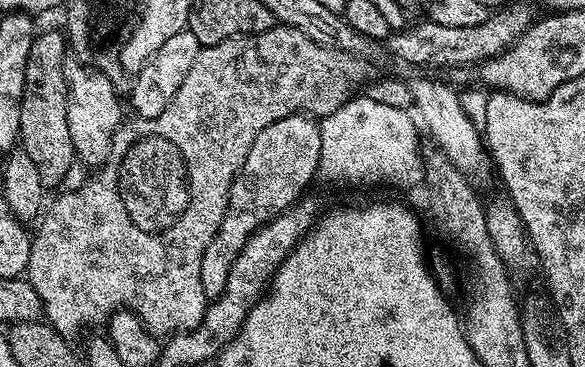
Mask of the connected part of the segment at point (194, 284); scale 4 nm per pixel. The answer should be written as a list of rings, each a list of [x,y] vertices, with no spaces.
[[[275,26],[266,30],[265,32],[256,32],[252,35],[241,35],[236,37],[226,38],[225,41],[218,42],[217,45],[210,45],[208,47],[201,47],[198,58],[194,58],[194,66],[190,66],[190,74],[186,74],[186,78],[182,81],[182,86],[178,86],[178,94],[174,94],[174,98],[170,102],[170,106],[166,106],[166,110],[162,110],[162,114],[158,114],[158,118],[153,120],[141,120],[139,118],[131,118],[132,120],[125,119],[120,125],[120,129],[112,135],[112,149],[106,158],[106,162],[101,164],[99,169],[91,173],[90,179],[84,185],[77,188],[69,187],[67,190],[61,191],[62,194],[56,201],[47,205],[46,211],[39,217],[38,225],[40,229],[34,232],[32,236],[32,249],[30,250],[30,262],[28,263],[28,271],[26,279],[32,283],[34,290],[38,290],[38,298],[44,303],[44,316],[47,323],[51,324],[61,336],[68,338],[71,337],[71,332],[79,330],[83,324],[100,324],[109,319],[113,314],[121,311],[121,309],[129,312],[134,312],[138,318],[144,320],[144,324],[149,330],[157,337],[164,338],[169,334],[177,332],[191,332],[192,329],[197,328],[202,322],[202,318],[206,314],[210,298],[202,290],[202,254],[206,254],[206,246],[210,246],[210,238],[214,238],[214,234],[218,230],[218,226],[222,226],[222,218],[228,209],[228,195],[230,194],[230,186],[232,185],[233,178],[240,173],[240,167],[246,162],[246,154],[250,154],[250,146],[254,146],[254,138],[258,138],[258,134],[262,130],[266,130],[266,126],[270,126],[270,122],[278,122],[278,118],[286,118],[287,116],[294,116],[297,114],[307,114],[313,118],[321,118],[328,114],[333,114],[334,110],[338,110],[343,103],[346,103],[357,93],[361,91],[373,79],[374,66],[368,60],[363,60],[357,56],[346,54],[342,50],[334,50],[326,46],[318,46],[318,42],[310,42],[310,38],[306,38],[306,34],[302,34],[302,30],[294,30],[287,26]]]

